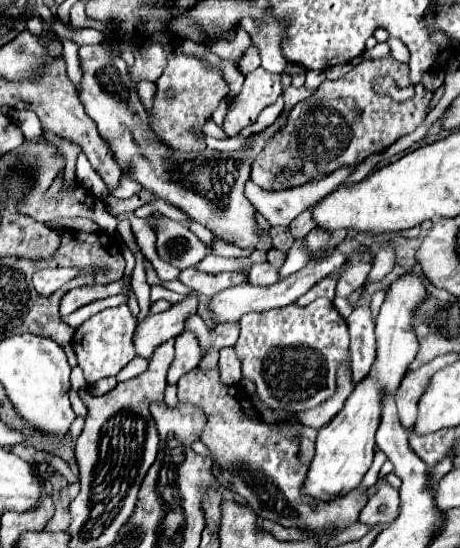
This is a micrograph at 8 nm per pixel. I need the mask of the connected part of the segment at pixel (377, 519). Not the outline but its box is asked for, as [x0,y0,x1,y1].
[359,460,399,527]

